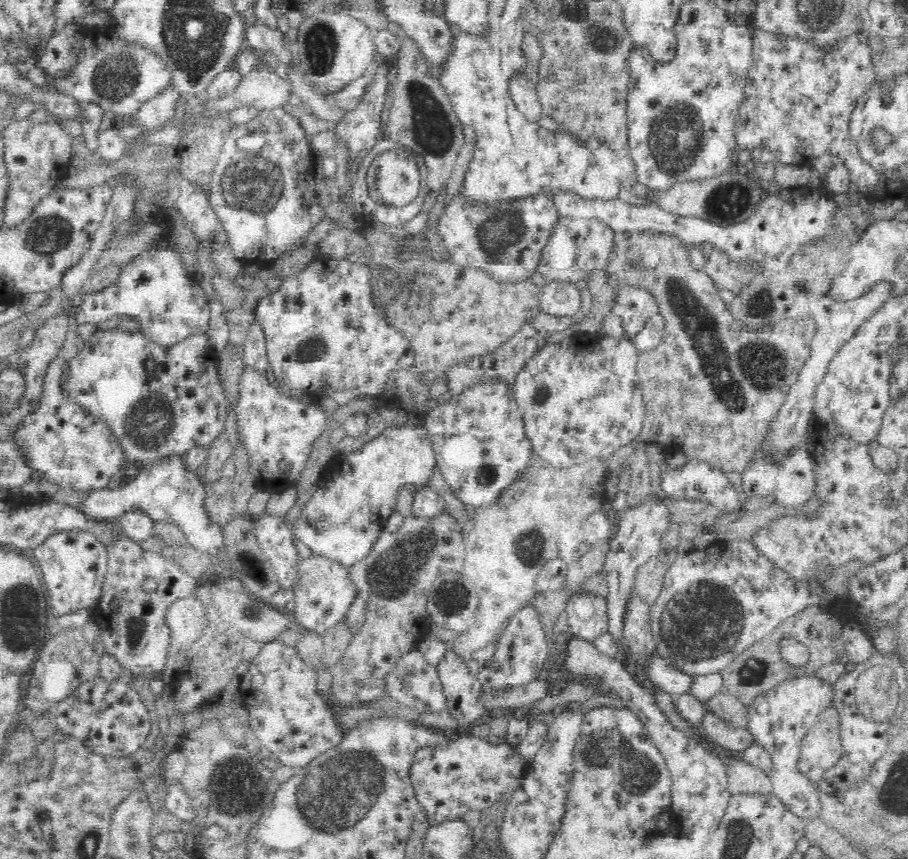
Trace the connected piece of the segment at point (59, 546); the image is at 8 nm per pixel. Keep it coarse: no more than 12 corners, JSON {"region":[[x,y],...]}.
{"region":[[92,532],[53,534],[28,554],[54,617],[94,609],[107,552]]}

